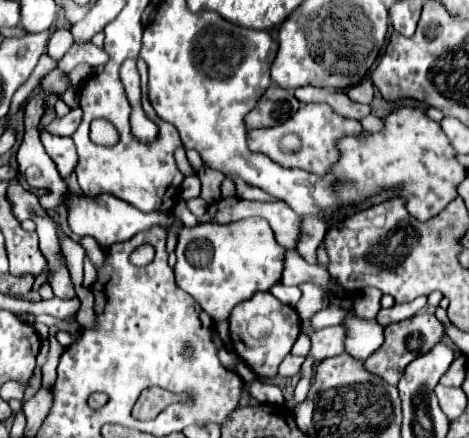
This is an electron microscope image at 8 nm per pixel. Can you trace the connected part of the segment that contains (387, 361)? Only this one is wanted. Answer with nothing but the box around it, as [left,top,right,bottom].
[365,314,443,384]

